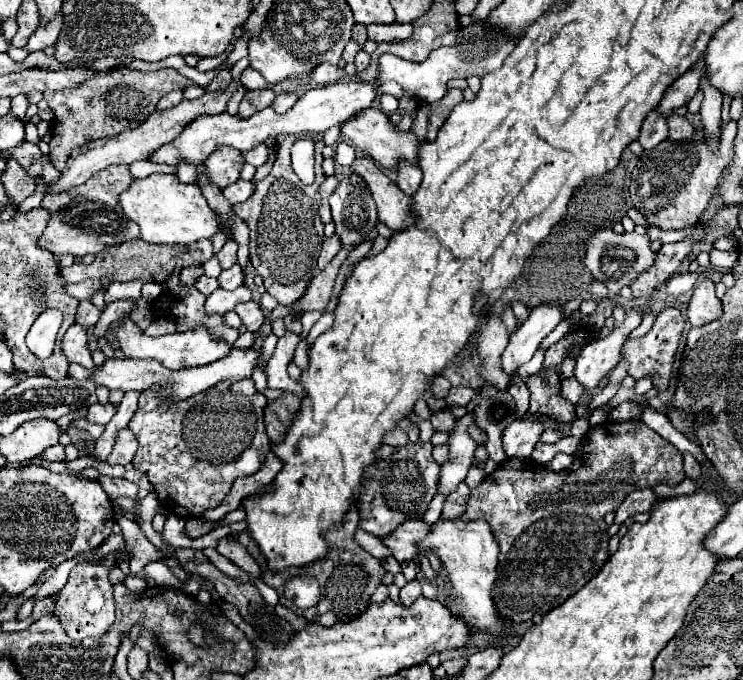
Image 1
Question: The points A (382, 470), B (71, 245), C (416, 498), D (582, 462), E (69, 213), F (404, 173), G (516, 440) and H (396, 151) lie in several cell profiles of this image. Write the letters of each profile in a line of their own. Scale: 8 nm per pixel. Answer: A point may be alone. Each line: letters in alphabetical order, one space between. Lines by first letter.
A C
B E
D
F
G
H

